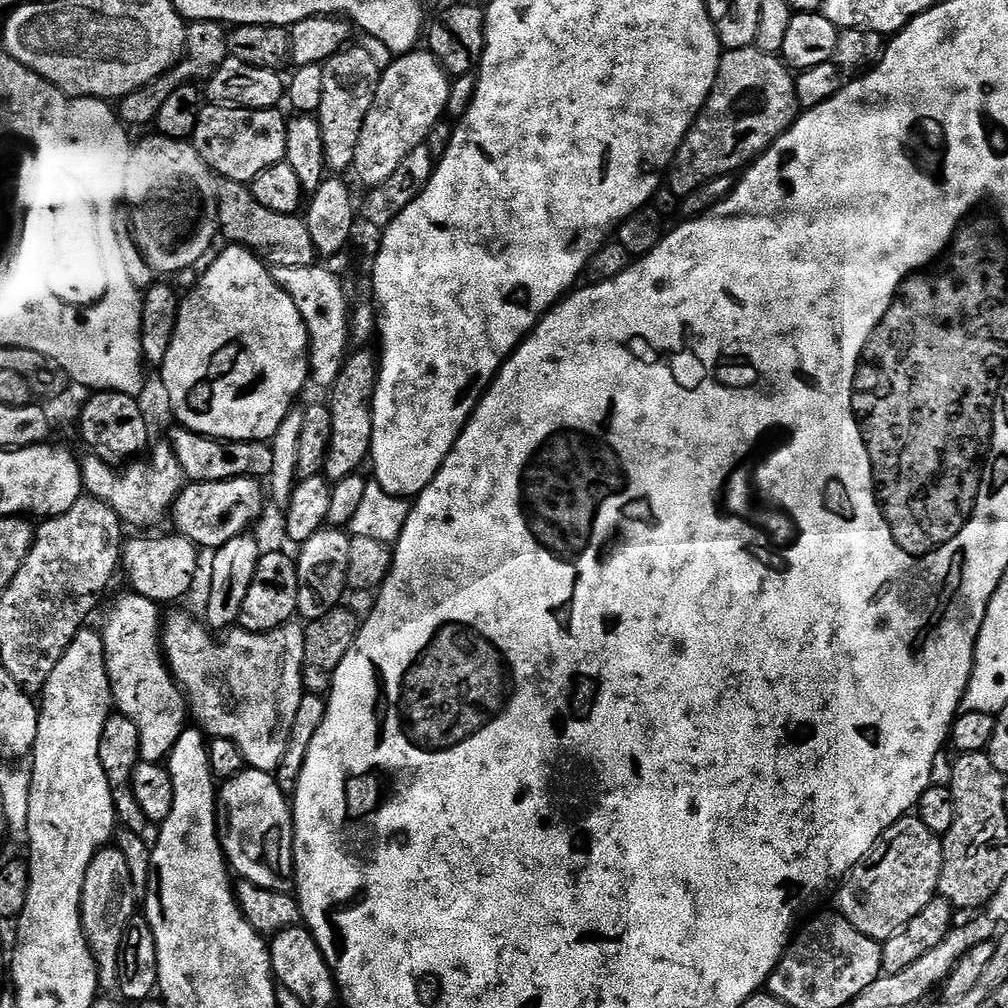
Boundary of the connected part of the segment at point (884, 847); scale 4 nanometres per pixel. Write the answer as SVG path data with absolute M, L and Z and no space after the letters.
M919 815L903 816L897 824L890 826L890 830L884 832L884 837L874 845L867 858L854 865L852 871L844 877L839 885L839 915L845 916L859 932L870 938L881 942L890 939L904 929L910 918L915 918L930 901L937 899L943 861L944 846L941 837L926 827Z

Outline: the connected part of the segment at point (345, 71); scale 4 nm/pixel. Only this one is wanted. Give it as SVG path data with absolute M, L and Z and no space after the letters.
M349 46L340 52L335 52L330 59L324 61L322 65L322 106L318 113L318 119L320 121L320 129L322 130L322 150L326 154L326 166L328 167L329 173L344 174L344 171L347 173L351 169L352 163L354 162L354 154L358 150L358 138L362 138L362 126L366 122L366 114L370 114L370 106L374 106L374 94L378 90L381 71L381 65L376 65L375 58L366 49L355 48L355 46Z

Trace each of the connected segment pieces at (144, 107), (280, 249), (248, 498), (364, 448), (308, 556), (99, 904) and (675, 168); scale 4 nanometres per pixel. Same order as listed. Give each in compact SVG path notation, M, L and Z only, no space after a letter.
M197 20L187 25L188 33L184 43L184 54L170 70L166 70L154 82L142 86L138 91L131 92L129 96L123 97L118 104L118 116L125 125L148 124L155 121L158 110L162 110L162 102L178 90L178 86L187 84L203 85L216 73L218 66L228 60L228 34L229 29L221 24L219 20Z
M220 180L219 185L219 235L223 239L225 236L229 245L249 248L251 252L267 258L272 268L310 267L317 263L316 247L310 238L310 230L303 215L287 216L274 214L274 210L266 210L266 206L261 206L258 198L254 198L249 185L239 184L233 180Z
M239 476L222 482L188 482L172 506L170 520L176 523L175 531L179 535L187 536L201 549L215 550L226 546L230 538L243 536L251 529L248 527L264 512L264 500L266 504L265 485L250 476Z
M356 350L344 361L337 380L333 382L330 395L326 400L332 419L330 430L330 446L326 454L323 477L329 482L342 478L350 478L361 471L360 467L367 465L372 451L372 435L374 422L372 421L372 399L376 393L378 382L378 356L372 350Z
M325 526L320 529L318 534L314 534L314 538L310 538L302 545L299 545L298 552L300 552L300 556L297 555L295 557L296 561L296 569L298 570L298 606L296 607L297 613L302 617L305 616L305 621L311 622L313 620L317 620L318 618L322 618L322 614L330 614L330 610L334 610L335 608L341 607L342 601L340 600L344 596L344 592L346 593L346 589L348 588L348 567L350 566L350 536L347 531L341 530L339 528L333 528L331 526Z
M105 846L94 854L86 870L80 903L80 921L96 959L96 969L100 975L101 989L115 989L120 978L120 951L122 938L130 918L138 912L138 892L132 885L132 864L124 852L113 846Z
M754 46L725 51L712 93L666 173L667 188L683 198L699 184L739 173L757 160L796 121L797 115L796 82L779 55L759 52Z

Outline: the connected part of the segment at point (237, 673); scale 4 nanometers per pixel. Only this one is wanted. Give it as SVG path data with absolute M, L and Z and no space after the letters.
M172 612L163 617L162 620L162 647L164 649L164 658L168 662L168 669L172 672L172 677L176 679L177 684L184 689L184 699L188 702L188 710L195 727L201 732L212 738L226 738L242 750L244 762L248 768L257 768L263 772L276 773L280 769L282 758L286 758L286 746L290 738L291 727L294 726L294 718L297 717L299 703L305 696L304 679L302 678L302 666L304 665L304 628L299 623L283 624L278 630L269 632L247 632L245 628L236 626L227 633L224 641L215 640L207 623L195 620L188 612Z

